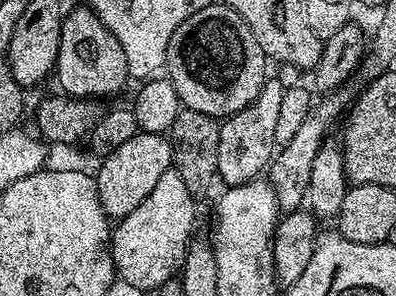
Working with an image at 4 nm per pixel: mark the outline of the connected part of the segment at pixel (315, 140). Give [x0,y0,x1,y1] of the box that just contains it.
[270,84,354,211]

